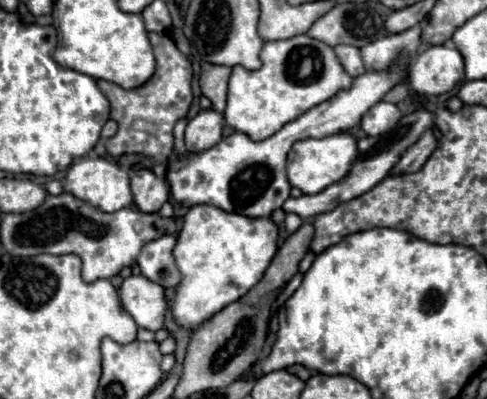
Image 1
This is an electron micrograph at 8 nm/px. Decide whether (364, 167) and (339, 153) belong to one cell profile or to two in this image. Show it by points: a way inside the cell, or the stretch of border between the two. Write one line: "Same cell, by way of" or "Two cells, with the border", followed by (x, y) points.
Two cells, with the border (303, 194), (313, 195), (314, 193), (320, 193), (326, 187), (341, 181), (350, 172), (352, 165), (354, 165), (358, 158), (359, 140)

